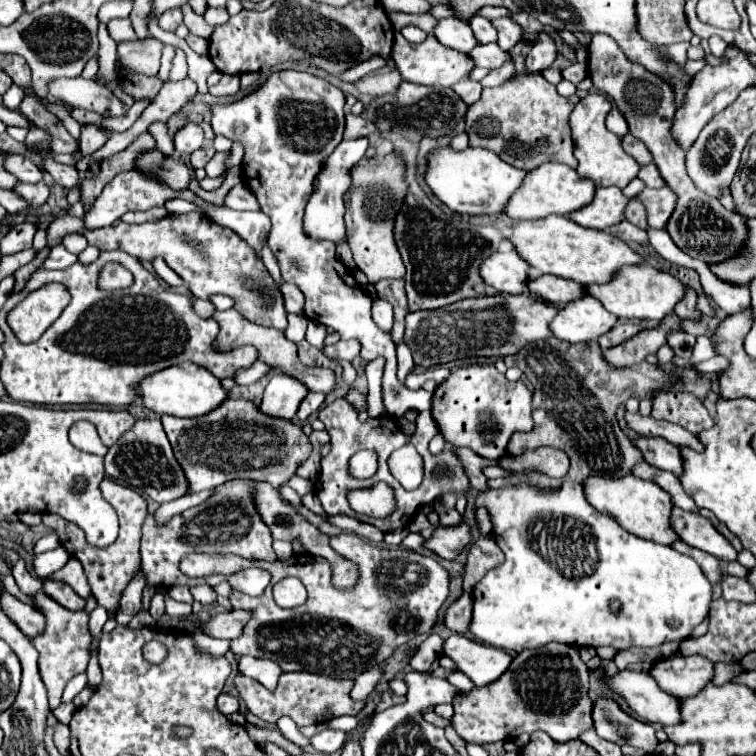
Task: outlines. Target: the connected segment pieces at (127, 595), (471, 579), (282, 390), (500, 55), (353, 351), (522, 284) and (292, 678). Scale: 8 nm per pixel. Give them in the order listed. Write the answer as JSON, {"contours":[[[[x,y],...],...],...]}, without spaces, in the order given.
{"contours":[[[[138,572],[138,574],[134,576],[134,580],[132,580],[132,582],[126,586],[126,590],[122,592],[120,608],[118,608],[118,612],[116,612],[116,622],[118,622],[118,624],[130,622],[132,616],[142,610],[142,602],[140,602],[140,600],[142,600],[142,588],[144,588],[144,586],[146,586],[144,576],[142,576],[142,572]]],[[[480,536],[468,548],[468,560],[464,564],[464,590],[472,590],[474,584],[490,570],[504,562],[502,550],[496,546],[492,536]]],[[[276,372],[276,374],[272,374],[272,378],[264,390],[260,412],[264,412],[266,416],[292,420],[298,410],[298,404],[302,402],[302,398],[306,394],[308,394],[308,390],[304,388],[304,384],[300,384],[298,380],[286,376],[286,374]]],[[[494,42],[492,44],[482,44],[478,48],[472,48],[472,52],[468,52],[468,56],[472,56],[472,62],[478,68],[498,68],[506,60],[510,60],[510,56],[506,52],[502,52]]],[[[340,340],[334,346],[326,346],[324,354],[330,360],[344,360],[344,362],[352,362],[360,352],[360,344],[356,340]]],[[[494,252],[480,264],[480,276],[500,294],[520,294],[526,290],[530,270],[516,252]]],[[[286,672],[280,676],[278,688],[274,692],[268,692],[260,682],[236,674],[234,686],[248,706],[248,710],[264,720],[266,724],[276,724],[280,716],[290,716],[298,726],[310,726],[310,724],[322,724],[342,714],[358,714],[364,706],[364,702],[354,702],[348,694],[352,688],[352,680],[332,680],[326,676],[310,674],[310,672]]]]}

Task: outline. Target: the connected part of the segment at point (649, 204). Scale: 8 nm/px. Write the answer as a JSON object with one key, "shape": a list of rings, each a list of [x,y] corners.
{"shape":[[[668,186],[658,190],[644,188],[638,196],[640,200],[644,200],[644,208],[648,208],[648,224],[652,228],[664,228],[676,206],[674,192]]]}

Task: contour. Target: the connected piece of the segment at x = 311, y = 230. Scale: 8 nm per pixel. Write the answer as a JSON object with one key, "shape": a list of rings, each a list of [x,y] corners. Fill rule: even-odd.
{"shape":[[[368,138],[342,140],[338,144],[338,148],[332,152],[332,156],[324,162],[324,168],[322,168],[320,176],[316,178],[314,192],[310,196],[310,202],[306,206],[306,216],[304,216],[304,230],[312,238],[330,240],[330,242],[338,242],[344,238],[344,234],[346,234],[346,230],[344,230],[344,194],[348,192],[348,188],[352,184],[350,172],[358,164],[358,160],[364,156],[368,145]]]}

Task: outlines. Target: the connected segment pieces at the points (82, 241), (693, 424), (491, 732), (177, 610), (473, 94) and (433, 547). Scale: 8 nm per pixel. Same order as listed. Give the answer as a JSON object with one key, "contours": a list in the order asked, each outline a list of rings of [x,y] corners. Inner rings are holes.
{"contours":[[[[76,232],[66,234],[66,236],[64,236],[64,240],[62,240],[62,244],[64,244],[70,252],[74,252],[74,254],[80,254],[80,252],[88,246],[86,238],[84,238],[82,234],[76,234]]],[[[660,390],[654,398],[652,416],[680,424],[692,434],[714,426],[714,418],[708,414],[704,404],[694,394],[680,390]]],[[[550,642],[540,648],[522,650],[500,680],[494,680],[484,688],[474,686],[470,692],[456,696],[452,702],[452,726],[466,742],[474,744],[512,740],[520,734],[532,734],[536,730],[544,730],[556,742],[574,740],[592,726],[588,680],[590,670],[582,662],[576,646]]],[[[167,594],[164,595],[165,601],[165,613],[167,615],[176,616],[183,614],[190,614],[192,612],[192,606],[190,604],[176,602],[170,598]]],[[[462,80],[460,84],[454,84],[454,90],[458,92],[458,96],[470,106],[474,104],[478,98],[480,98],[480,82],[474,82],[474,80]]],[[[460,524],[454,528],[436,528],[428,540],[424,540],[424,548],[438,554],[444,560],[454,560],[466,546],[470,544],[470,526]]]]}

